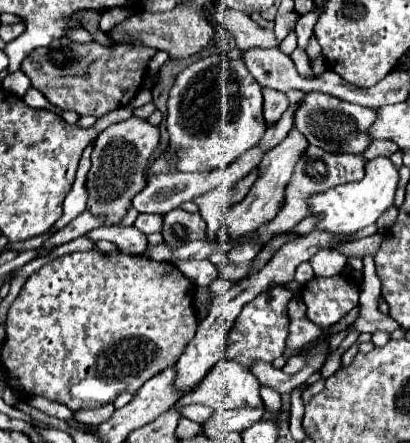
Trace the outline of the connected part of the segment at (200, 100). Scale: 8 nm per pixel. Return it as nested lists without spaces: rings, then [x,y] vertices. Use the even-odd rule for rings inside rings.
[[[208,55],[190,67],[186,67],[172,87],[168,99],[168,133],[172,147],[180,149],[176,155],[176,163],[172,163],[178,171],[208,171],[234,163],[244,151],[258,145],[266,131],[266,123],[262,117],[262,87],[248,73],[242,59],[228,59],[224,55]]]

